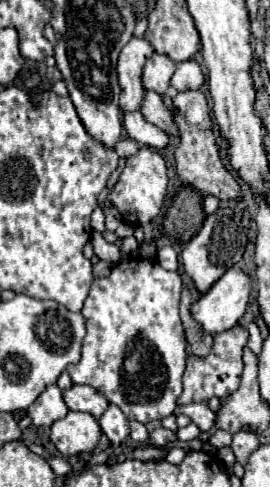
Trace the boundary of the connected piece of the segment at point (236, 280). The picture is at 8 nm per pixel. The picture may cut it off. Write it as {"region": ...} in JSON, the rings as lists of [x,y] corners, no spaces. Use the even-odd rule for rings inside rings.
{"region":[[[230,268],[204,294],[200,294],[198,300],[194,300],[190,304],[190,314],[202,326],[204,334],[216,336],[216,334],[230,330],[232,326],[238,324],[238,320],[246,312],[248,298],[250,298],[250,278],[248,278],[248,274],[240,268]]]}

